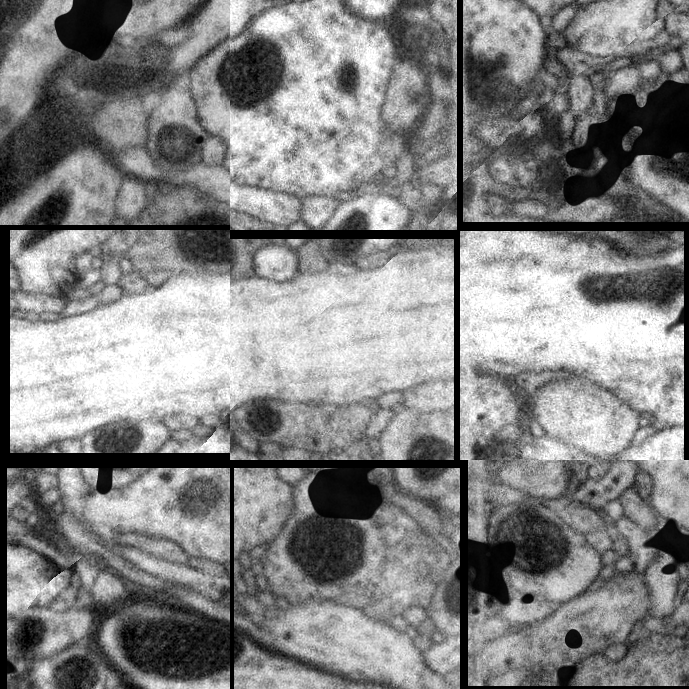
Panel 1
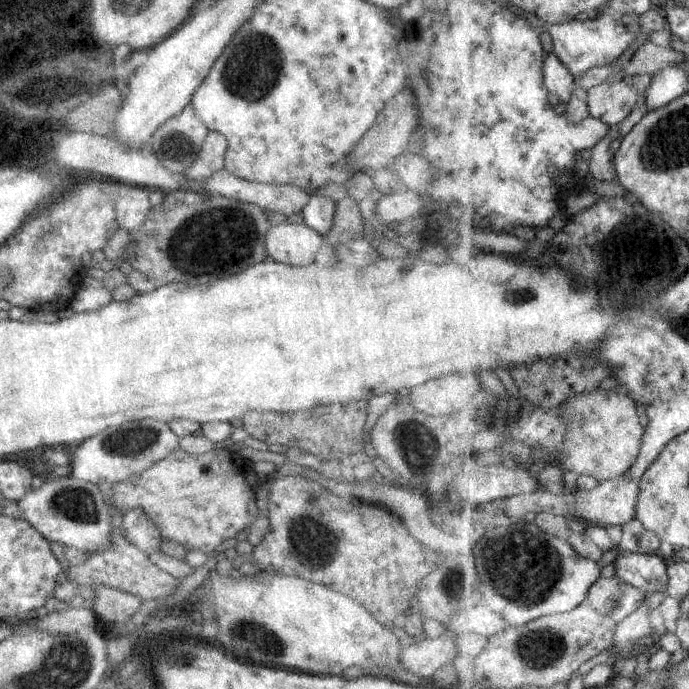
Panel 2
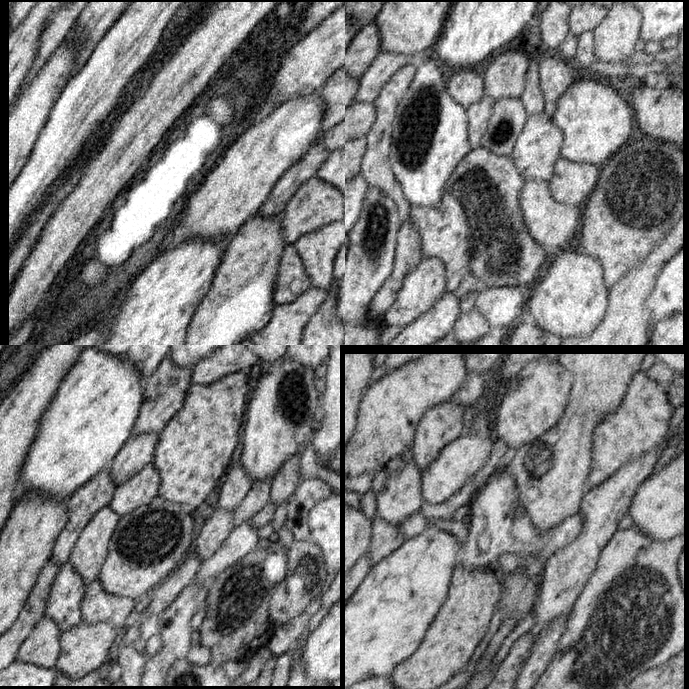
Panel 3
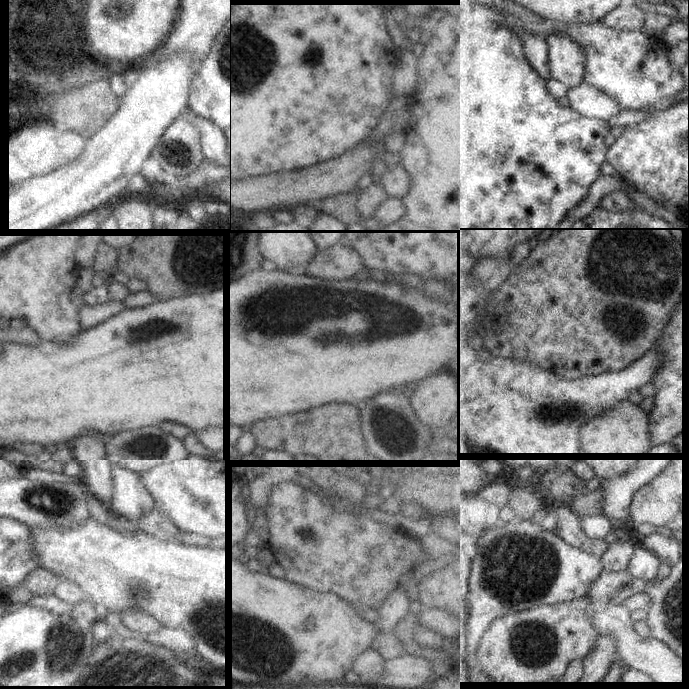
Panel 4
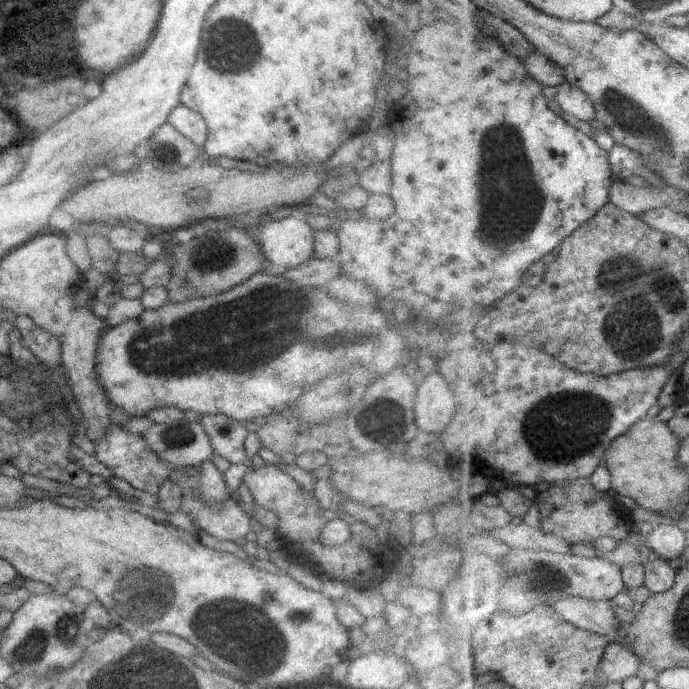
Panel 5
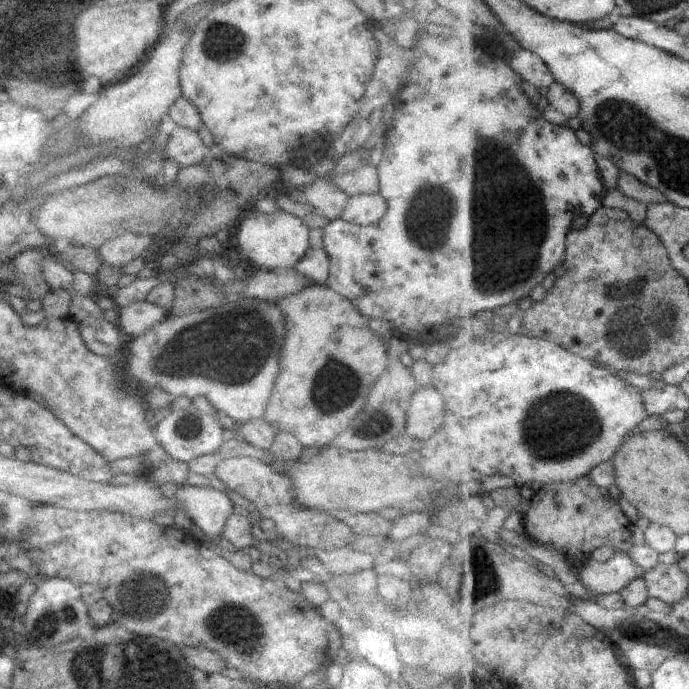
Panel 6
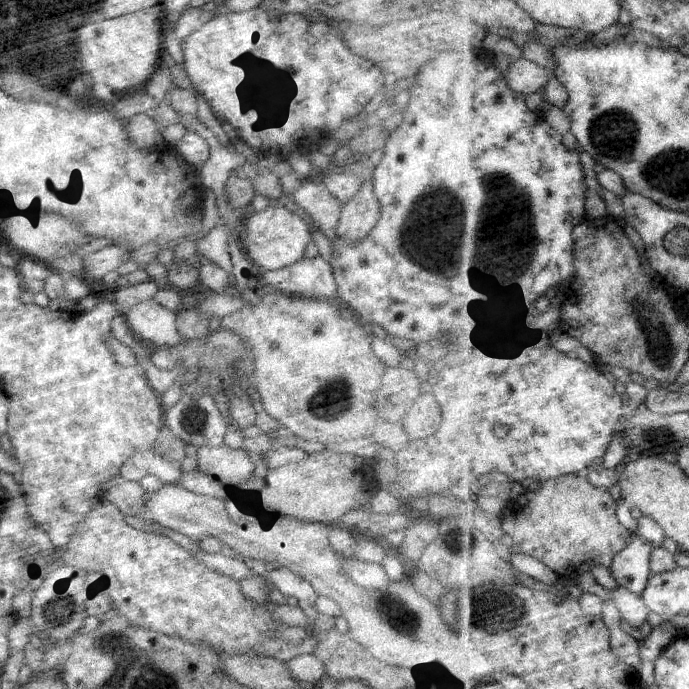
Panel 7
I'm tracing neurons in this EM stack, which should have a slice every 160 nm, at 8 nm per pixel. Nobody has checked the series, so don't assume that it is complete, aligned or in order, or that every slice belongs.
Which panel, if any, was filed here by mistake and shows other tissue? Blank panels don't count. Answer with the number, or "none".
3

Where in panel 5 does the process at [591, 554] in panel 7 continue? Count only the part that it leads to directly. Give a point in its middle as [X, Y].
[578, 512]

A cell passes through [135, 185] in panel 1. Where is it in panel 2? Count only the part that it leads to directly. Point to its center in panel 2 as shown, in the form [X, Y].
[132, 205]

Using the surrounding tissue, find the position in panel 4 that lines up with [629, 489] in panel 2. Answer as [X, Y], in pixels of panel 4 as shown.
[621, 481]

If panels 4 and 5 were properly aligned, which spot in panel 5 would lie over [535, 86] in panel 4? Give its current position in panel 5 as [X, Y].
[536, 89]

